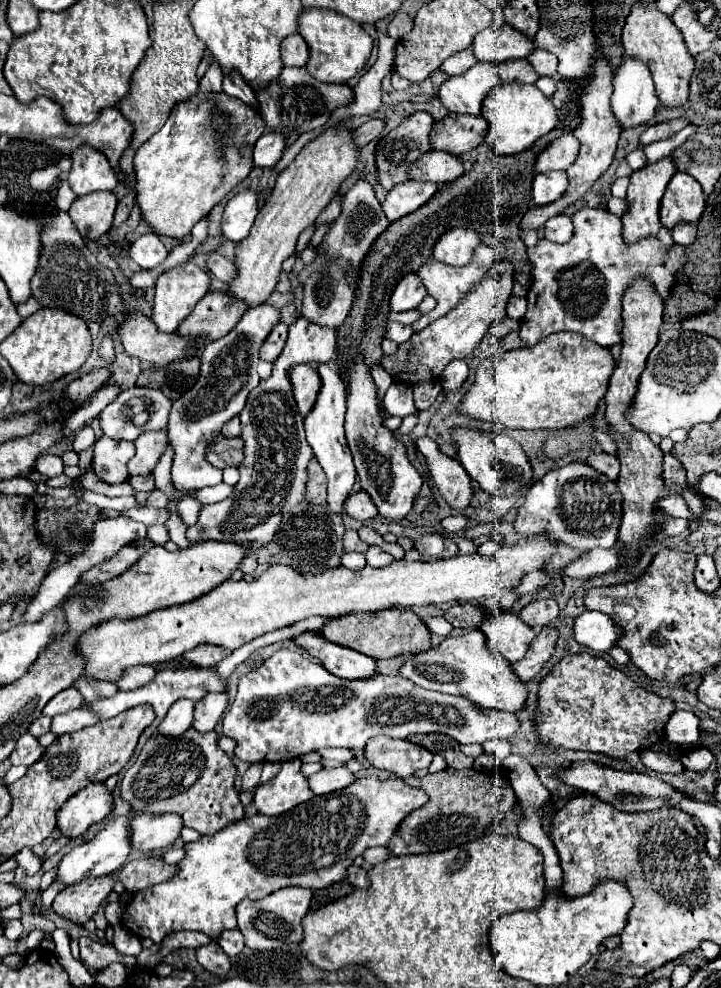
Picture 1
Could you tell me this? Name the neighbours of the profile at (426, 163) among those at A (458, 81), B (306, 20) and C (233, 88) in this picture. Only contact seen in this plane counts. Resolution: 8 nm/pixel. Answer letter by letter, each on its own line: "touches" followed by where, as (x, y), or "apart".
A: apart
B: apart
C: apart

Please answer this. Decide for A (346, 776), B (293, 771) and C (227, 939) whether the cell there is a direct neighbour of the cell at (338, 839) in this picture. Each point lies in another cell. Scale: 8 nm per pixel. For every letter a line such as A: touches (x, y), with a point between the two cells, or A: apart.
A: touches (335, 791)
B: touches (285, 811)
C: touches (226, 931)

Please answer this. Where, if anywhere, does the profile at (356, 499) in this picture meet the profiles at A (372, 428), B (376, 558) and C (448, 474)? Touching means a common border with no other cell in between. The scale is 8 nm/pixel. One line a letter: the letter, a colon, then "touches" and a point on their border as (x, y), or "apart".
A: touches (372, 500)
B: apart
C: apart

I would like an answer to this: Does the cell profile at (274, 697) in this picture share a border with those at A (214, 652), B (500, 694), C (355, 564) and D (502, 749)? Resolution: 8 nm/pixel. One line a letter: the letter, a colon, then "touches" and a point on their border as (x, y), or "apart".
A: apart
B: touches (422, 686)
C: apart
D: touches (495, 738)

